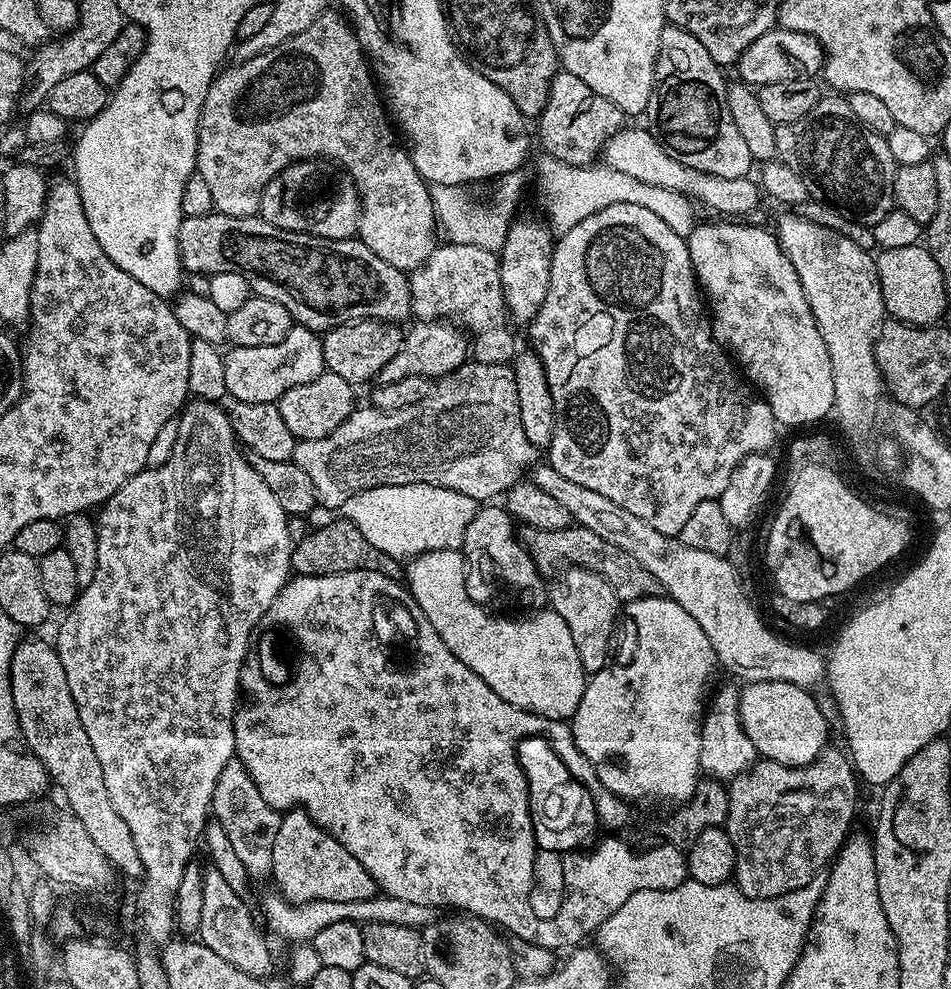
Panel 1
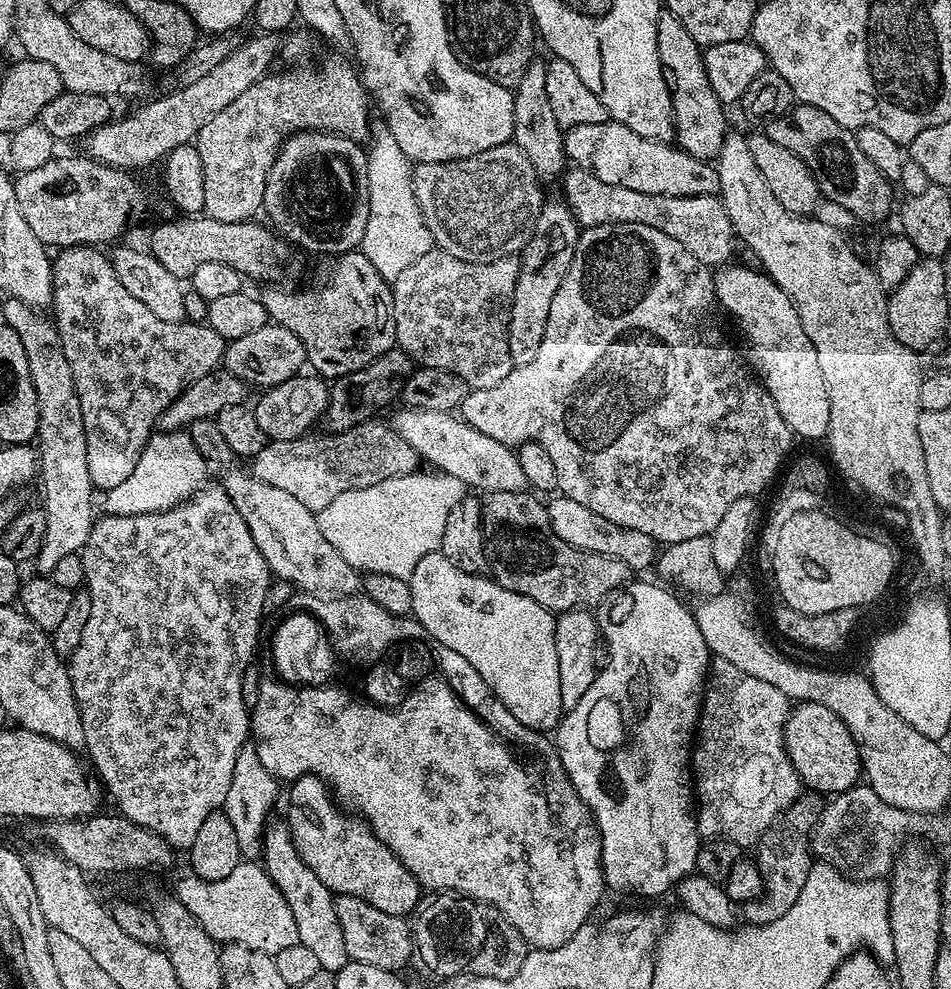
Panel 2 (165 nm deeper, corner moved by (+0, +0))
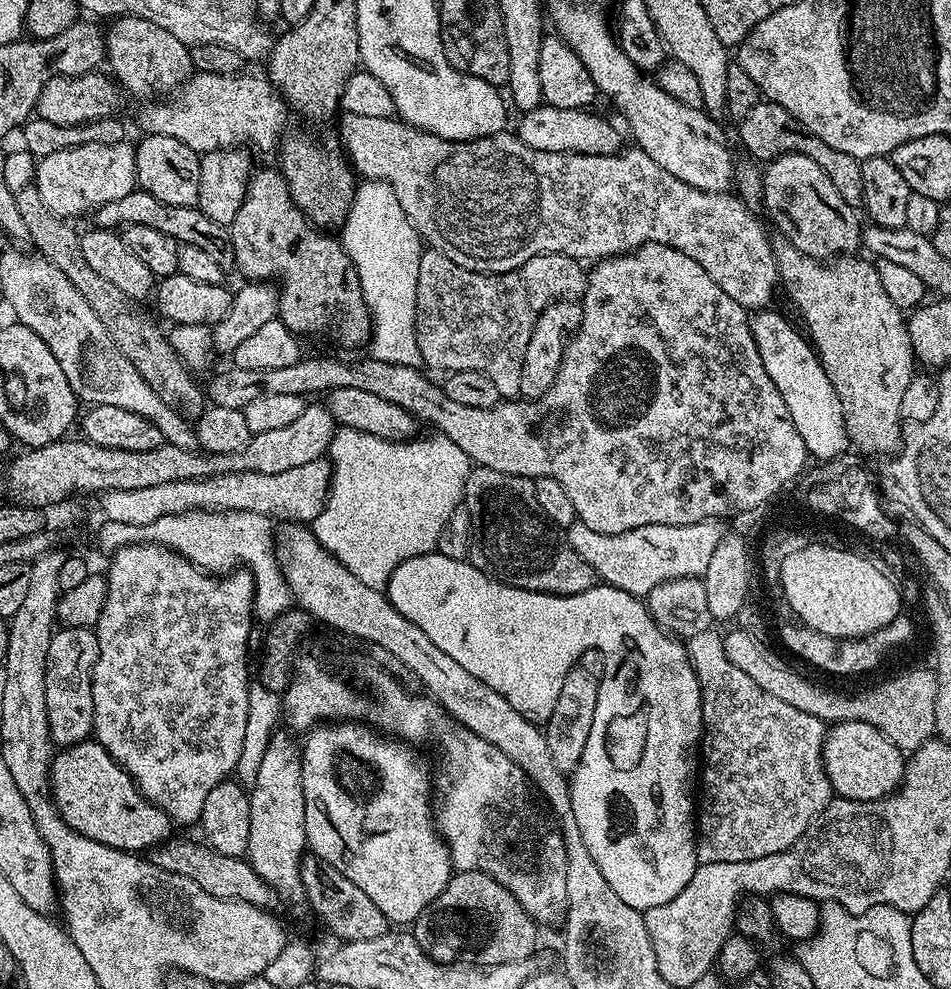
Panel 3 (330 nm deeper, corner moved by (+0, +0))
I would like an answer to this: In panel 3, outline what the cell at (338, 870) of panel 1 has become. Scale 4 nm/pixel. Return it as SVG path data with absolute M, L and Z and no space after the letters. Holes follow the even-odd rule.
M325 722L309 731L302 744L302 798L304 799L304 829L308 839L307 847L311 855L317 860L334 866L334 870L339 870L341 874L346 874L354 886L359 886L366 895L382 910L386 919L396 926L415 925L416 919L446 890L450 878L454 874L452 859L448 853L444 840L436 831L434 823L434 784L428 780L428 768L416 757L413 747L395 738L389 738L384 734L377 734L371 727L360 722Z

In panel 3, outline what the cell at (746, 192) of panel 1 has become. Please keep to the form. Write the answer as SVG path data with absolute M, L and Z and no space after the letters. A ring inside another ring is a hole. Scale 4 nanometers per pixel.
M543 103L539 108L523 113L519 117L520 125L514 128L514 132L519 136L520 141L534 150L617 155L622 148L619 130L610 121L603 120L602 117L593 114L593 111L582 108L562 110L558 106Z

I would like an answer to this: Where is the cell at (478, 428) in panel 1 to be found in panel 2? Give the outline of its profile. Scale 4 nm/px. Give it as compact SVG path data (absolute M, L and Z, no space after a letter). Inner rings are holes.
M380 418L362 422L345 432L323 435L305 434L297 440L269 440L256 456L251 457L251 474L270 486L278 486L278 490L286 490L286 494L298 498L302 506L318 513L346 490L374 486L386 478L417 471L416 451Z

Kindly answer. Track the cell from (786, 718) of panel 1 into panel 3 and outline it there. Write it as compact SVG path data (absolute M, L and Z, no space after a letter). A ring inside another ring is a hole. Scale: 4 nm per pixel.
M842 722L827 729L822 750L824 769L833 793L841 800L880 800L900 786L904 778L905 753L870 722Z

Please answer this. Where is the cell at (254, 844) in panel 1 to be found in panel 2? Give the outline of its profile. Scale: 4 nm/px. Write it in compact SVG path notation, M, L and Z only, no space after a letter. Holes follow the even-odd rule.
M249 742L242 750L238 750L238 758L234 758L234 774L230 778L230 790L226 790L226 802L222 811L226 818L230 818L230 826L234 826L241 857L256 858L261 855L266 843L266 829L270 824L268 815L276 804L279 787L281 785L276 777L270 774L270 770L266 770L266 766L262 766L255 744Z

